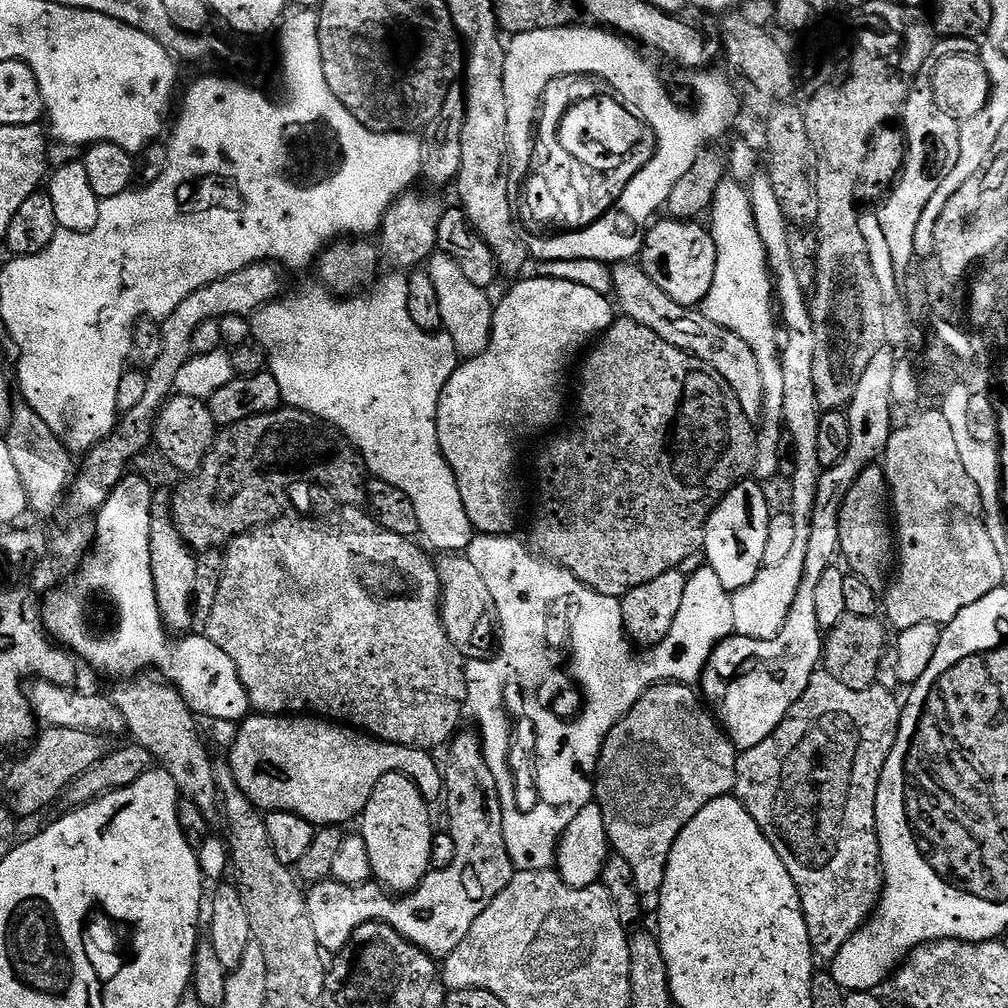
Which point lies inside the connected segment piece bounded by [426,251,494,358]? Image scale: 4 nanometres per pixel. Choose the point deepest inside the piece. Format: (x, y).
(466, 312)

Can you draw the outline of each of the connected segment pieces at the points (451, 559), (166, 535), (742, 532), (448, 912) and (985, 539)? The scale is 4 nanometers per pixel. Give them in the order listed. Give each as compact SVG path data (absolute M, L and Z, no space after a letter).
M444 554L439 559L435 565L440 579L440 621L444 624L444 633L450 642L454 642L461 656L483 660L493 651L494 629L497 627L495 604L489 587L466 555Z
M157 491L152 498L150 566L160 616L164 619L165 628L176 634L184 634L191 629L188 627L192 624L192 591L198 588L197 563L197 553L189 548L188 543L182 538L178 526L172 522L169 493Z
M755 479L741 480L720 500L720 504L708 517L708 525L704 527L704 547L707 567L718 574L718 582L727 592L742 590L742 586L750 586L754 578L764 567L766 554L766 530L770 530L770 518L773 509L768 509L768 496L760 488Z
M457 731L452 737L446 748L448 757L442 760L444 796L448 800L446 828L454 838L454 862L448 868L429 871L413 892L399 898L375 882L346 885L329 878L311 885L306 892L310 923L325 953L341 952L358 926L376 920L379 924L389 924L402 938L433 958L449 956L458 950L458 942L470 934L470 926L474 926L478 914L512 881L514 869L506 850L502 805L489 759L482 754L479 735L464 731Z
M924 411L921 416L920 413L913 415L906 426L891 433L882 463L886 488L890 493L890 512L894 517L894 544L898 549L896 577L893 580L891 577L883 593L882 612L888 615L887 623L892 623L900 632L922 622L941 626L948 624L958 618L966 606L974 606L974 602L1001 587L1006 576L1002 558L994 542L990 542L990 534L984 525L984 507L978 486L974 486L974 478L970 478L970 474L966 474L966 466L962 466L950 422L946 422L943 411Z

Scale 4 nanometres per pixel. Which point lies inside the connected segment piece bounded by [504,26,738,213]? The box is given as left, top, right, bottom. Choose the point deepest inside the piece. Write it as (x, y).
(671, 139)

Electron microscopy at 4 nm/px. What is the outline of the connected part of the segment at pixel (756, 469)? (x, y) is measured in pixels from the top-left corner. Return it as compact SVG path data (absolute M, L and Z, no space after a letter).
M728 178L718 186L716 198L712 201L710 209L710 231L716 243L716 273L714 274L714 286L710 286L710 294L706 294L702 310L710 322L718 322L718 326L726 326L750 350L754 352L754 358L758 360L758 366L762 372L762 394L764 395L764 415L762 425L756 438L756 461L752 467L755 479L765 482L780 468L780 436L782 440L782 366L780 365L781 341L778 339L778 316L774 311L774 282L768 265L768 255L762 246L762 238L758 238L758 230L754 222L752 204L748 201L748 193L735 180Z

